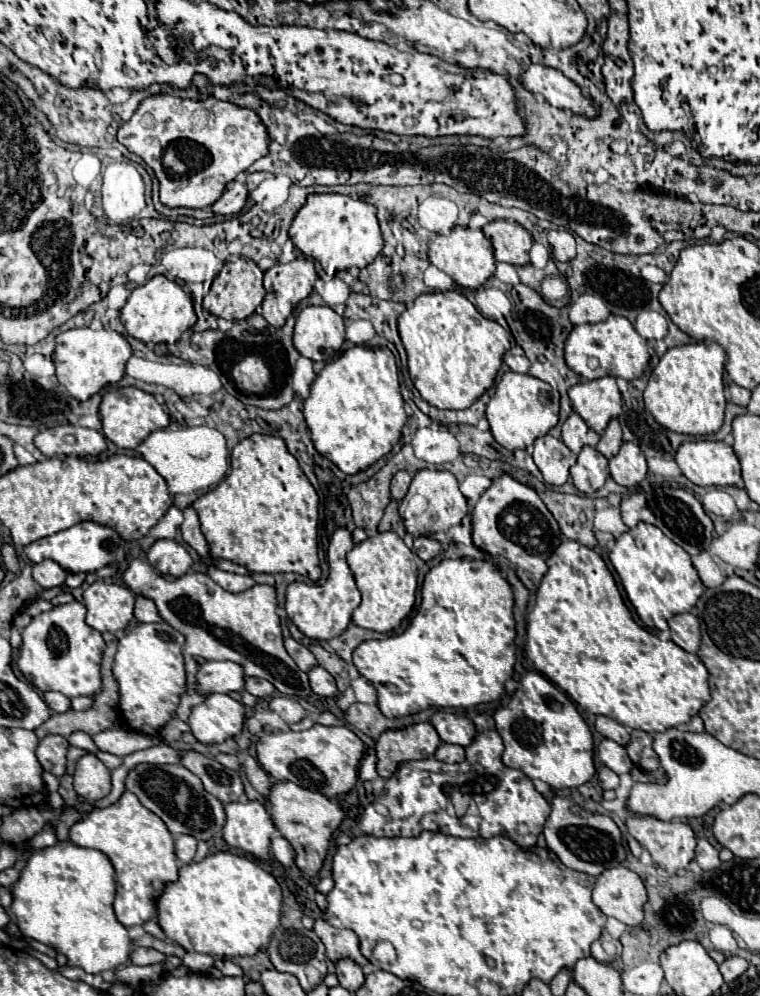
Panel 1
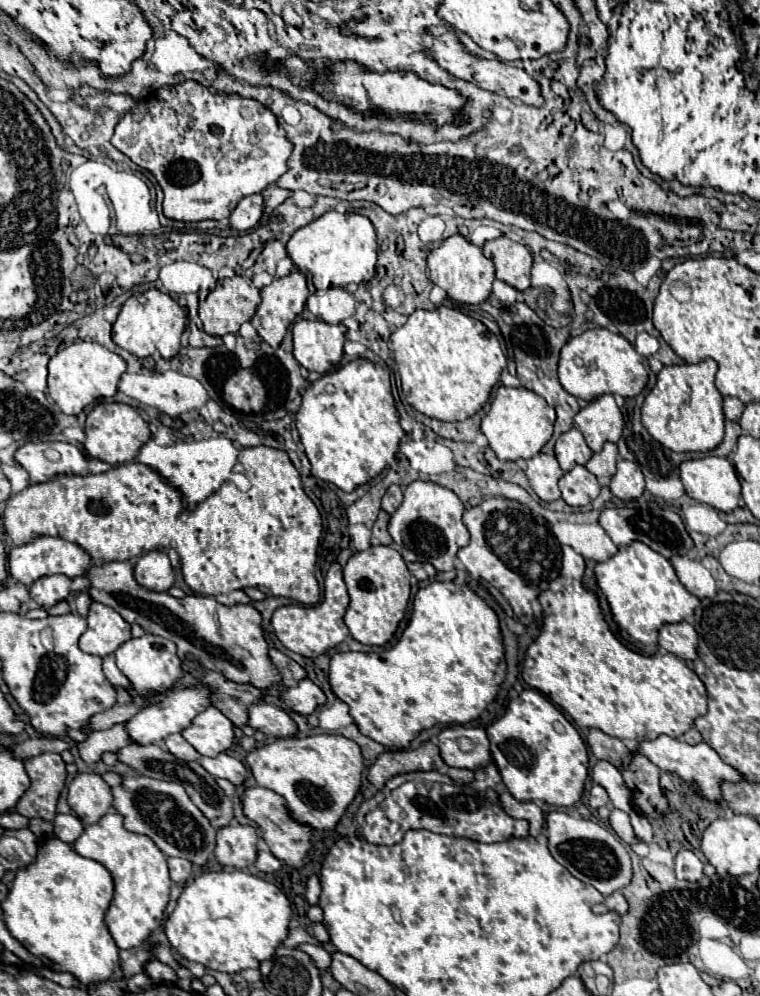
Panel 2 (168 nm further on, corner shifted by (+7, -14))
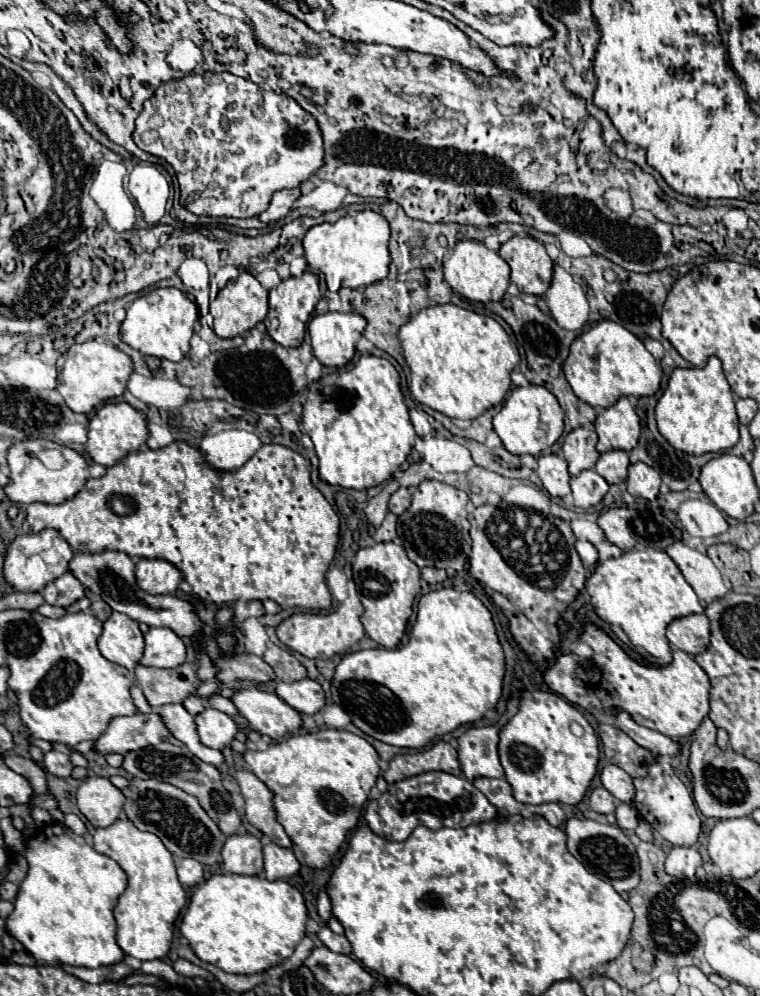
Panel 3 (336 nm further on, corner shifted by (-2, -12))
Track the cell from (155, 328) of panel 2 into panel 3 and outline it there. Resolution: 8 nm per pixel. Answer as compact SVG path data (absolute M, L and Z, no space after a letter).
M158 288L152 290L130 304L126 310L126 320L120 326L122 340L142 352L144 356L166 358L180 362L190 350L190 338L198 320L196 304L178 288Z

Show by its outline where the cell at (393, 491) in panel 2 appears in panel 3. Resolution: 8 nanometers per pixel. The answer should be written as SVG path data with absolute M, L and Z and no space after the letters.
M398 488L398 490L396 490L392 496L390 496L388 508L390 508L390 512L392 512L392 514L400 516L400 514L404 514L404 512L408 510L410 500L412 500L410 490L408 490L408 488Z

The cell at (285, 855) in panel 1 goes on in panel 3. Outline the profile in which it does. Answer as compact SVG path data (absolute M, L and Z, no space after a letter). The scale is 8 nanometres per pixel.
M274 842L264 846L264 874L268 880L286 880L298 870L300 862L290 848L282 848Z

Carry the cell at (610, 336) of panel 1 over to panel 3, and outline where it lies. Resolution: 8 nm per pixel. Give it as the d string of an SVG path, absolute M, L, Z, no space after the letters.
M612 320L596 322L572 342L564 374L574 394L592 408L610 408L620 396L652 396L658 392L662 380L662 368L654 356L630 330Z

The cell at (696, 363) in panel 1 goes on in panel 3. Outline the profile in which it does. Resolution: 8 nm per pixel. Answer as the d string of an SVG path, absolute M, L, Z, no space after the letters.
M710 358L704 368L676 368L668 388L656 404L656 420L660 434L676 448L692 456L728 450L738 444L738 416L734 408L732 388L722 372L722 362Z

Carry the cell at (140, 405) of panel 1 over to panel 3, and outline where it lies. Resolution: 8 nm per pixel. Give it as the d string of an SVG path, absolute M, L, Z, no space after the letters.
M118 402L118 404L104 404L90 420L88 424L88 442L84 444L88 456L96 462L102 464L106 468L114 466L116 462L120 462L126 454L140 450L146 444L148 438L148 426L146 426L146 418L134 410L130 404L126 402Z

